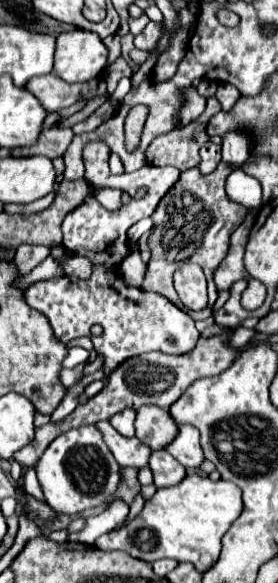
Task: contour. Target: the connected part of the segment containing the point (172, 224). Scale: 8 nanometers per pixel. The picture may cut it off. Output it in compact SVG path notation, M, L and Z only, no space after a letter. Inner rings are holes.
M220 161L220 165L212 173L208 173L208 175L200 173L200 169L188 169L188 171L180 173L180 181L176 181L176 185L172 185L170 193L166 193L162 197L160 205L152 213L154 229L152 229L152 235L148 239L148 245L152 249L152 259L148 263L148 271L146 271L146 279L142 283L142 289L156 291L156 293L168 297L178 308L186 311L186 313L190 313L190 317L194 321L208 319L210 317L210 309L198 311L198 313L186 309L180 303L178 294L174 292L172 275L174 275L174 271L178 269L180 263L198 263L202 267L206 279L208 279L208 301L210 301L210 305L214 305L214 301L218 297L218 289L214 285L214 269L228 255L230 235L234 233L236 225L240 225L248 213L253 214L252 210L232 203L226 197L226 193L224 193L224 181L226 181L228 173L234 171L234 169L236 167L224 165L224 161ZM190 197L192 197L192 205L188 205L188 207L182 209L180 207L182 199L188 199L190 201ZM194 197L198 197L198 201ZM172 201L174 203L178 201L178 205L176 205L174 213L168 213L168 205ZM190 209L194 209L194 217L188 217Z

